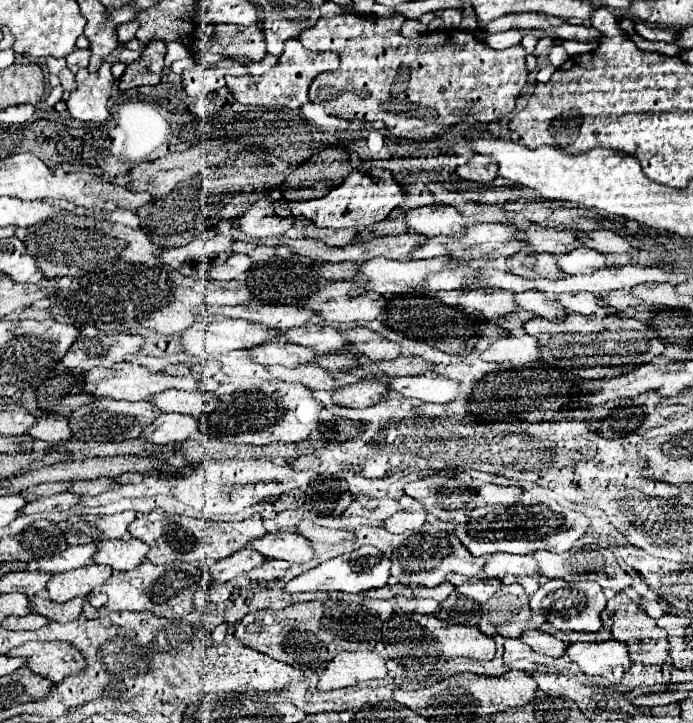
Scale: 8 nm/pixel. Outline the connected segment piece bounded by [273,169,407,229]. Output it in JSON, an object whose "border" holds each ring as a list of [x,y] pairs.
{"border":[[[353,169],[343,183],[333,187],[327,195],[319,199],[309,199],[309,201],[295,201],[283,207],[283,201],[275,207],[275,215],[279,217],[305,217],[309,219],[315,227],[333,227],[333,229],[343,229],[343,227],[367,227],[373,223],[383,221],[397,205],[401,205],[407,199],[403,193],[403,187],[393,179],[393,175],[385,169],[371,169],[369,173],[361,173],[359,169]]]}

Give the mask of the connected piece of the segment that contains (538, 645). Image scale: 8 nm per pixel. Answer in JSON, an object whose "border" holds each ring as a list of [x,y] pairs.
{"border":[[[525,629],[521,633],[521,641],[525,645],[529,645],[535,653],[543,653],[543,655],[549,655],[549,657],[561,657],[565,653],[565,649],[567,649],[567,645],[563,641],[555,639],[549,633],[543,633],[543,631]]]}

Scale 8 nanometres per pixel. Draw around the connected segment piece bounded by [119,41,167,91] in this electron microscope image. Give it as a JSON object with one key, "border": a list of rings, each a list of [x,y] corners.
{"border":[[[155,41],[153,45],[147,45],[141,51],[141,59],[135,61],[133,65],[127,65],[127,71],[119,81],[119,89],[127,91],[141,85],[157,85],[161,81],[165,53],[167,47],[163,41]]]}

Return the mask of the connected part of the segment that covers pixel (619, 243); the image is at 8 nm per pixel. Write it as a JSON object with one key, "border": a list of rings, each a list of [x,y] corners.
{"border":[[[599,229],[599,231],[579,231],[577,233],[577,241],[593,251],[599,251],[599,253],[631,253],[631,245],[611,233],[611,231],[605,231],[605,229]]]}

